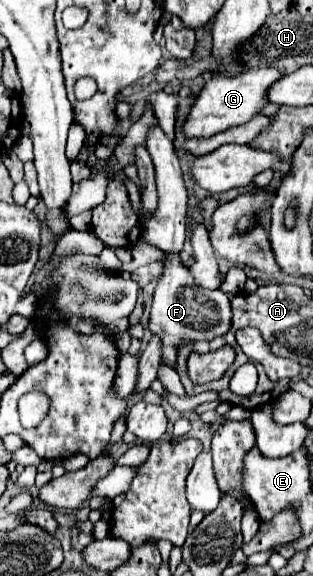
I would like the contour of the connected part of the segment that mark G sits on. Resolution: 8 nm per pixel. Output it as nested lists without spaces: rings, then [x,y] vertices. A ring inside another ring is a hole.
[[[272,66],[266,68],[250,68],[248,72],[236,76],[236,78],[224,78],[224,76],[212,76],[210,82],[204,84],[196,104],[190,110],[190,116],[184,124],[184,134],[188,138],[192,136],[212,136],[216,132],[222,132],[230,126],[238,126],[244,122],[250,122],[250,118],[258,116],[264,106],[270,104],[266,98],[266,90],[274,84],[274,80],[282,78],[284,72],[274,70]]]

